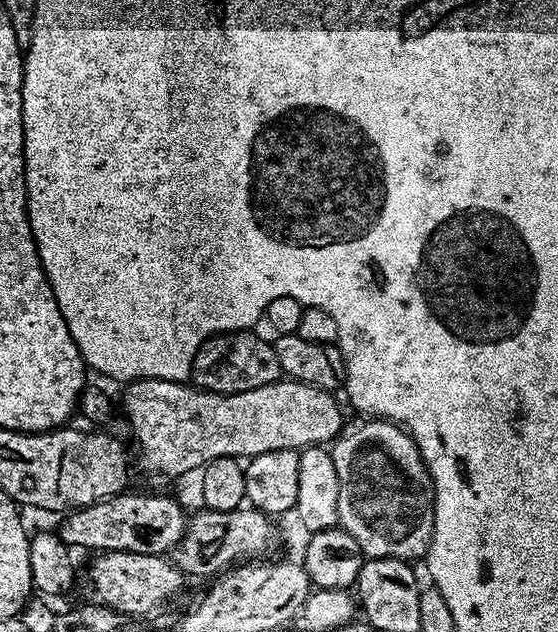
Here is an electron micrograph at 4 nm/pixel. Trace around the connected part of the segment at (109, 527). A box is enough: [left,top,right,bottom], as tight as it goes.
[56,491,188,555]

